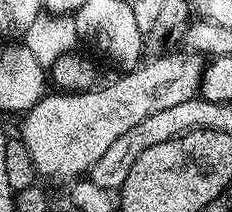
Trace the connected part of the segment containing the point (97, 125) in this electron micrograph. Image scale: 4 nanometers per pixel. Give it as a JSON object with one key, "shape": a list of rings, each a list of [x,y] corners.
{"shape":[[[182,53],[183,55],[163,55],[152,63],[144,62],[129,71],[120,74],[116,83],[108,87],[100,86],[98,89],[80,91],[78,93],[51,93],[44,94],[35,105],[27,109],[22,116],[23,132],[21,138],[25,149],[29,151],[29,157],[33,159],[33,165],[40,176],[47,179],[71,179],[78,180],[86,176],[91,166],[133,125],[145,121],[145,117],[153,117],[153,113],[161,113],[161,109],[170,109],[181,101],[189,101],[200,94],[205,59],[202,54]]]}

